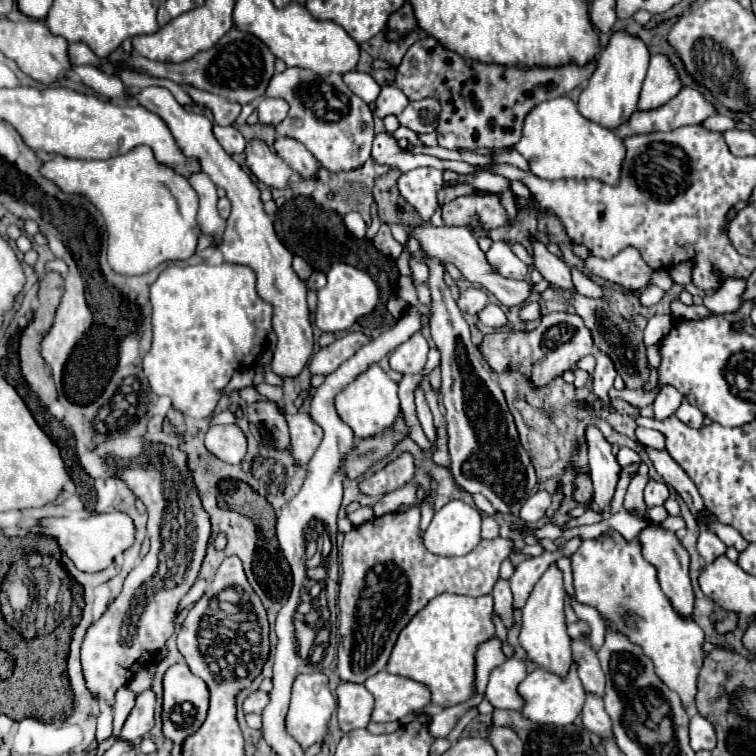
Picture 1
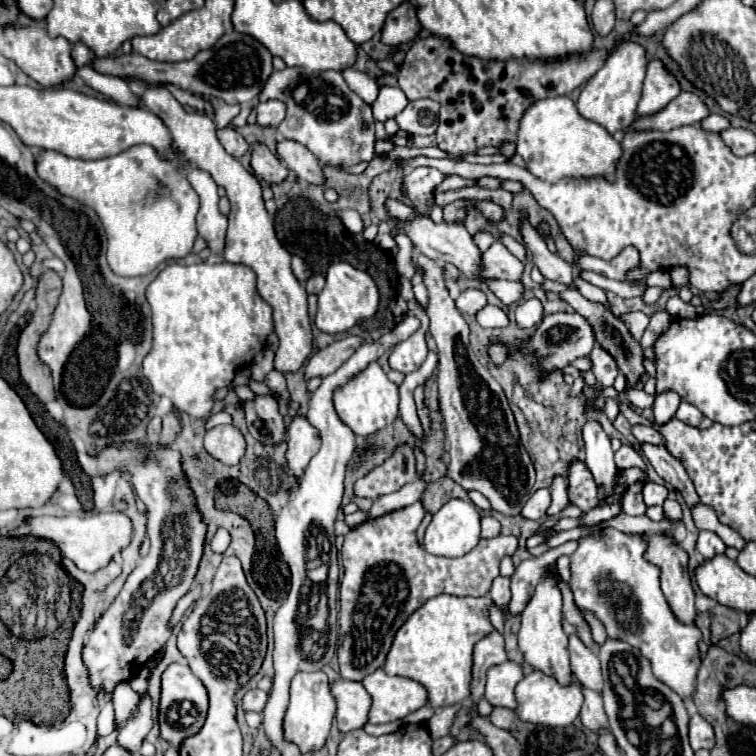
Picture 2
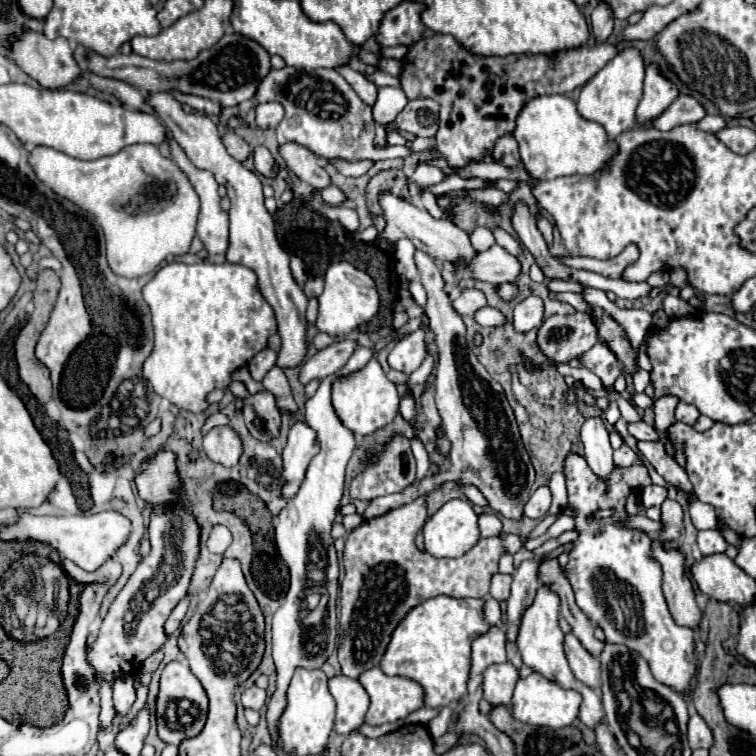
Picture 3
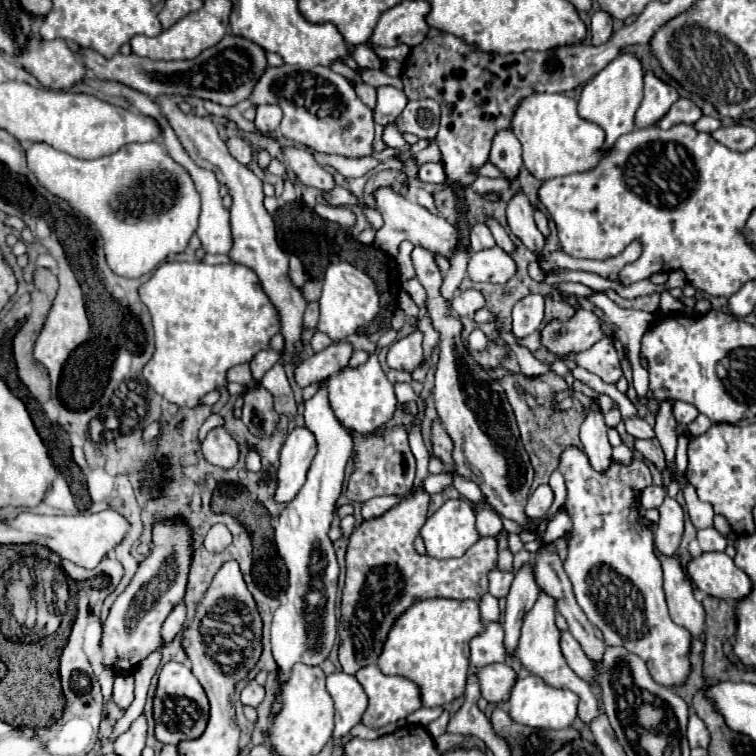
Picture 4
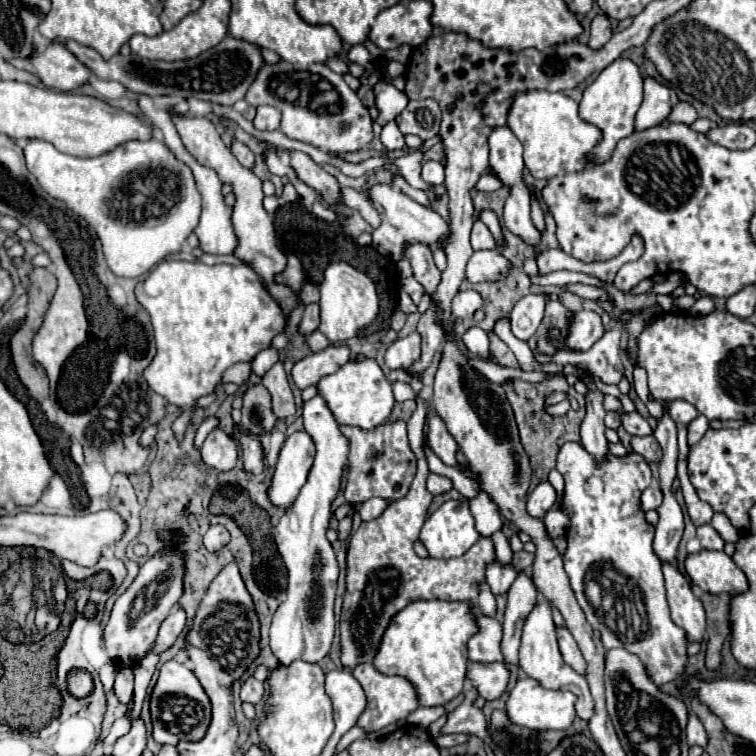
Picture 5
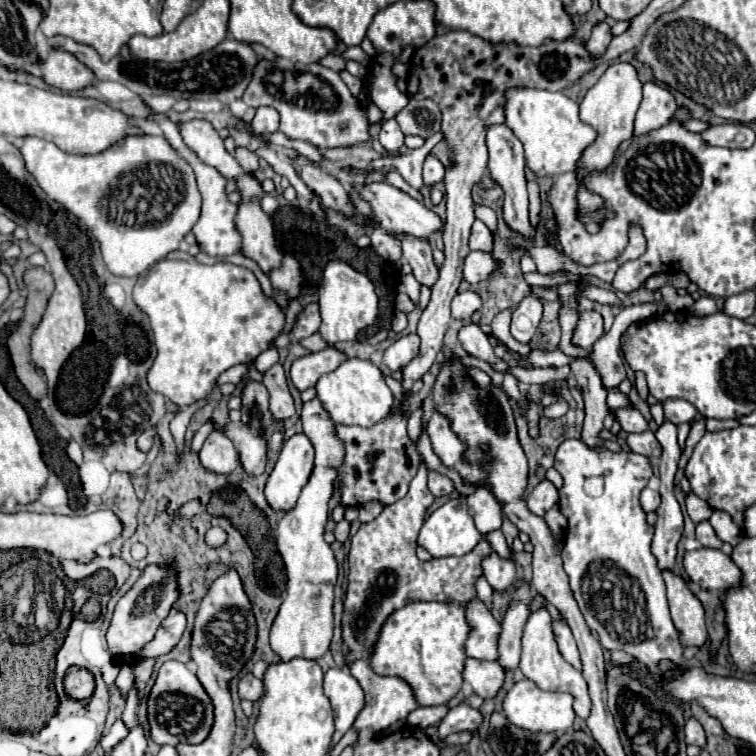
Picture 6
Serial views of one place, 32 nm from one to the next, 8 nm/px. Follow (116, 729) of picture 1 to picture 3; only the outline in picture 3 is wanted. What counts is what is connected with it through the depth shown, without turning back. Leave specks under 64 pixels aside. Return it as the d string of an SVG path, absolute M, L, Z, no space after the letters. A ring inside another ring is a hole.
M132 676L114 682L112 698L114 708L116 708L116 714L120 718L124 718L130 712L132 704L136 702L136 690L132 686Z

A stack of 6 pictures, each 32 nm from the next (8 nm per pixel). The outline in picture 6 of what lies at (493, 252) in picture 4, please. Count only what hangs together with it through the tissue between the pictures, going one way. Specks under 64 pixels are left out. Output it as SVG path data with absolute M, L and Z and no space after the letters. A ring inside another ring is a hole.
M470 252L470 256L464 262L464 280L470 284L488 280L494 272L498 272L502 266L500 260L494 258L492 252Z

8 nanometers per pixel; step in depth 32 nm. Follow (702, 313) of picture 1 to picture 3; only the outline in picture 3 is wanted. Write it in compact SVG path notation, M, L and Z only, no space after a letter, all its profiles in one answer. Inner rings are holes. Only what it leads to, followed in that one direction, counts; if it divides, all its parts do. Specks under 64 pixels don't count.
M669 285L664 290L670 294L670 296L666 296L666 300L664 300L664 312L666 312L670 318L694 316L694 312L696 312L696 310L694 310L694 308L692 308L688 302L684 302L684 300L680 298L679 288Z

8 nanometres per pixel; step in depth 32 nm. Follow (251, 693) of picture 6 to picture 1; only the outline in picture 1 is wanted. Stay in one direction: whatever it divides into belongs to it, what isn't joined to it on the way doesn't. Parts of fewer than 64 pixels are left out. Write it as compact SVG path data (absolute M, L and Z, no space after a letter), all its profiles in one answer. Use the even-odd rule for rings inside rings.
M262 690L250 694L250 696L246 698L246 702L244 702L244 714L262 714L264 706L268 704L268 700L270 700L268 694L262 692Z

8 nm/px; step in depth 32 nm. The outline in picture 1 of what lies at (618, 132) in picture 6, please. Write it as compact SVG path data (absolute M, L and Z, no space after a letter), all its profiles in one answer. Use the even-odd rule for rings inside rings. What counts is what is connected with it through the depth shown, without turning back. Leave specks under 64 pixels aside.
M616 30L610 36L606 48L600 52L600 64L596 66L596 72L590 76L588 86L580 94L578 100L580 114L610 130L616 130L620 124L624 124L630 118L630 114L636 110L648 62L650 62L648 46L638 36L626 30Z

